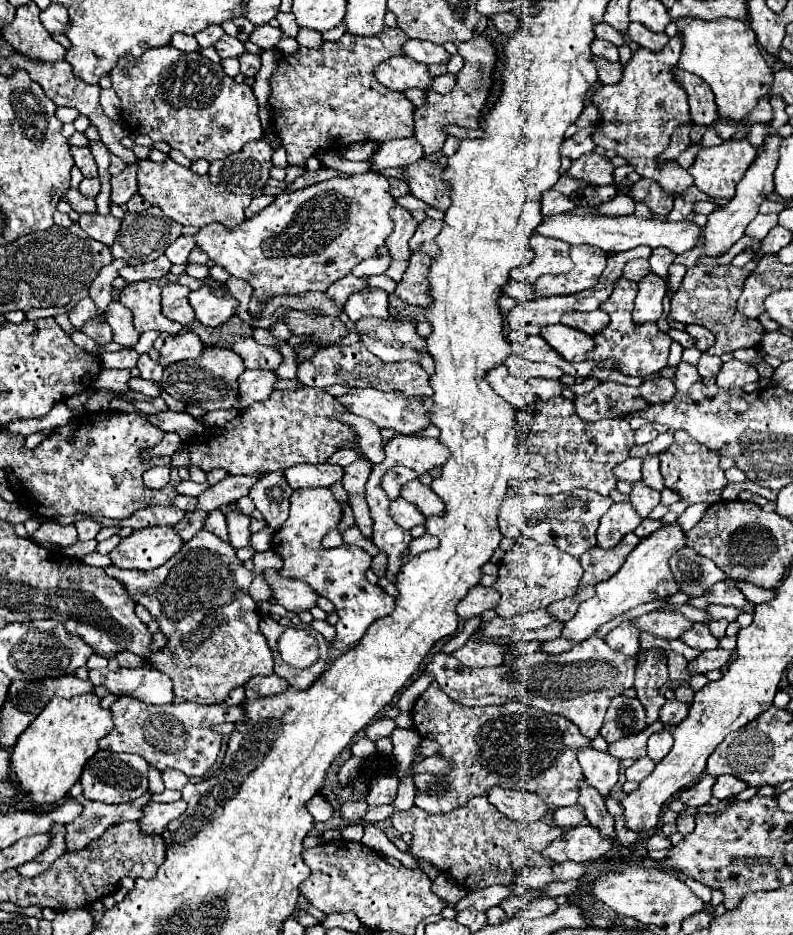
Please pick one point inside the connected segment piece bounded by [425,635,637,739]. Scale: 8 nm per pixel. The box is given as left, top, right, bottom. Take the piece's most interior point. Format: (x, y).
(579, 684)

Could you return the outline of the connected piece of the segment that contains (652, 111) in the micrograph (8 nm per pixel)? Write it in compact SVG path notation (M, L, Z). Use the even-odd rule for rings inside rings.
M679 35L669 39L665 49L659 53L639 47L623 67L621 81L615 85L601 85L591 95L591 103L599 109L599 123L593 133L595 145L625 157L641 177L655 179L663 191L673 197L685 193L693 185L689 171L685 171L677 161L659 161L659 155L669 147L671 133L679 125L691 123L687 95L671 77L671 67L677 65L681 47Z

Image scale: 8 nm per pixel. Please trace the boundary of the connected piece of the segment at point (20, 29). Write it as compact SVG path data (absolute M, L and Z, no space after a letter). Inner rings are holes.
M33 1L17 7L13 23L9 23L1 35L11 47L29 57L37 57L41 61L63 61L67 51L43 27L39 13L41 9L35 7Z

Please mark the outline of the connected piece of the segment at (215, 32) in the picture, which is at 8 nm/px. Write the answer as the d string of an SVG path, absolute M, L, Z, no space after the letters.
M213 25L213 27L207 27L207 29L199 31L199 33L195 35L195 39L197 39L197 43L199 43L201 49L207 49L207 47L213 47L223 35L225 35L223 27L221 27L221 25Z

